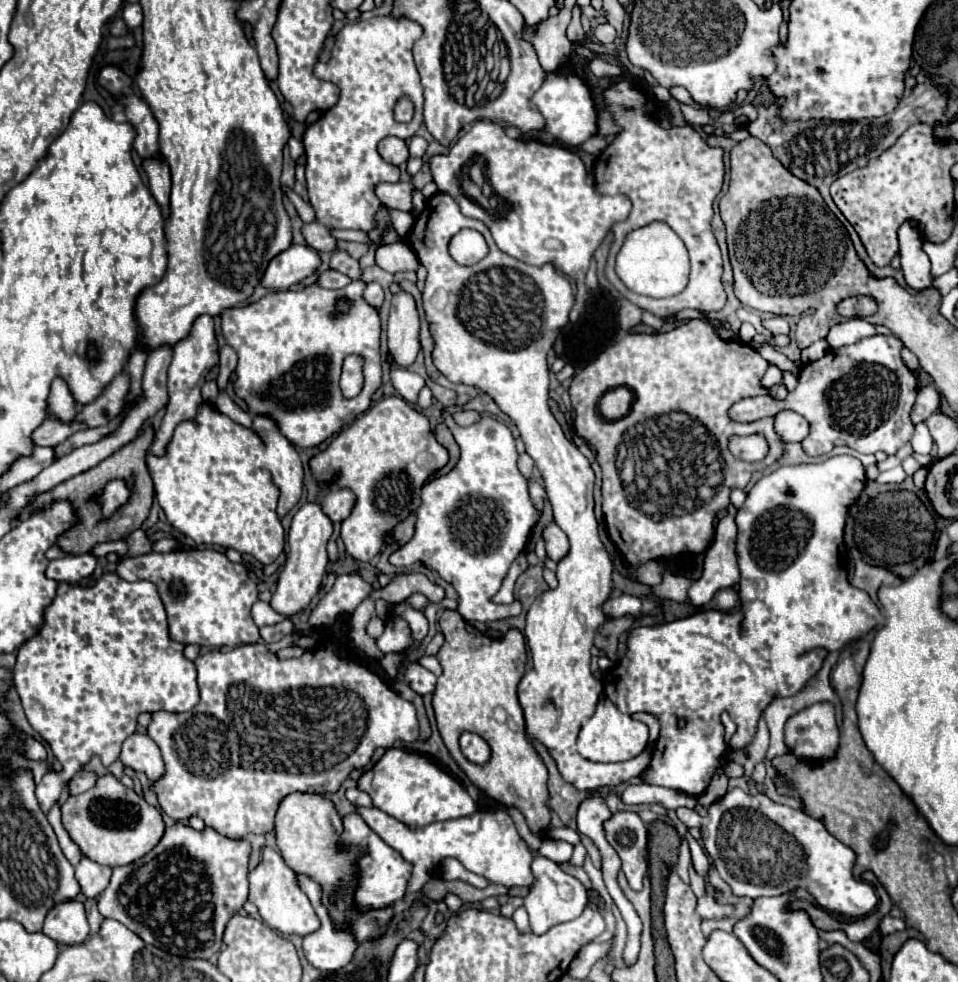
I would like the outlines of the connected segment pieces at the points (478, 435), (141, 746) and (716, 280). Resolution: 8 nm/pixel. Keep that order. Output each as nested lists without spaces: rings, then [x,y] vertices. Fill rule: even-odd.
[[[445,410],[445,424],[461,448],[461,458],[449,474],[423,486],[415,536],[389,560],[395,566],[411,566],[413,562],[431,566],[457,590],[457,610],[465,620],[493,622],[519,616],[523,612],[519,600],[513,604],[493,602],[511,562],[525,550],[531,528],[541,518],[529,498],[529,480],[517,468],[515,438],[503,422],[485,414],[471,426],[459,426]]]
[[[133,734],[123,742],[121,762],[135,772],[147,774],[149,780],[159,780],[165,774],[165,764],[159,752],[159,746],[145,734]]]
[[[621,80],[615,86],[611,86],[609,90],[605,90],[603,94],[609,112],[613,114],[615,122],[623,128],[623,132],[609,144],[609,148],[605,148],[601,152],[601,156],[597,158],[595,164],[595,186],[599,194],[627,194],[633,202],[633,210],[629,214],[629,218],[625,222],[619,222],[613,226],[613,234],[615,234],[615,242],[611,246],[609,258],[607,258],[607,266],[605,266],[605,276],[607,280],[621,292],[623,298],[627,298],[629,302],[637,304],[641,310],[647,310],[651,314],[655,314],[657,318],[663,318],[667,314],[673,314],[677,310],[683,308],[693,308],[699,312],[715,312],[721,310],[725,306],[725,290],[721,284],[721,274],[723,274],[723,260],[721,260],[721,250],[717,246],[717,240],[713,236],[711,230],[711,218],[713,218],[713,200],[715,196],[721,192],[723,186],[723,150],[721,148],[711,148],[707,146],[707,142],[701,138],[701,134],[697,130],[693,130],[691,126],[681,126],[681,128],[661,128],[655,120],[653,120],[653,112],[657,112],[657,102],[655,98],[647,96],[637,88],[631,86],[629,80]],[[651,222],[665,222],[687,246],[689,250],[689,258],[691,258],[691,276],[689,276],[689,284],[687,288],[671,298],[647,298],[641,294],[635,294],[631,290],[627,290],[623,286],[623,282],[619,282],[619,276],[615,274],[615,256],[621,250],[625,236],[637,228],[643,228]]]

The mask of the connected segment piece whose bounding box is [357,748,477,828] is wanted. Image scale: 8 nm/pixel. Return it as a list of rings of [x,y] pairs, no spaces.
[[[389,748],[385,756],[361,776],[357,788],[371,796],[375,808],[411,828],[425,826],[435,820],[463,818],[477,812],[477,804],[473,802],[473,798],[467,794],[465,788],[457,788],[449,774],[441,772],[433,762],[419,754],[395,748]]]

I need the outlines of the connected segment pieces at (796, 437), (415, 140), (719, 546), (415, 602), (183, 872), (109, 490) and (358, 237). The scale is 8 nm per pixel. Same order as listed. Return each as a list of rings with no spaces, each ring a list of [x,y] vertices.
[[[787,410],[775,416],[775,432],[783,442],[801,442],[807,436],[807,420]]]
[[[413,136],[409,142],[409,152],[411,156],[423,156],[427,150],[427,140],[421,136]]]
[[[729,506],[727,516],[719,520],[713,544],[705,554],[707,562],[703,566],[703,576],[689,588],[689,602],[697,608],[707,606],[719,588],[739,584],[739,568],[735,556],[735,538],[737,538],[737,526],[733,520],[735,512],[737,510]]]
[[[415,592],[415,594],[407,596],[403,602],[405,602],[405,604],[409,604],[411,608],[415,608],[415,610],[421,610],[421,612],[425,612],[425,608],[429,606],[429,598],[427,598],[427,596],[423,596],[423,594],[419,594],[419,592]]]
[[[175,824],[165,830],[159,844],[127,866],[113,868],[109,886],[99,894],[99,912],[105,918],[115,918],[131,932],[139,934],[143,942],[167,950],[169,954],[183,958],[211,958],[223,944],[223,930],[231,914],[239,912],[247,900],[247,860],[251,846],[245,840],[223,838],[215,830],[205,828],[197,832],[189,826]]]
[[[109,482],[99,498],[101,506],[103,506],[103,514],[107,514],[107,518],[111,518],[111,514],[123,506],[129,500],[129,486],[127,482]]]
[[[333,230],[331,234],[338,240],[372,243],[367,234],[360,230]]]

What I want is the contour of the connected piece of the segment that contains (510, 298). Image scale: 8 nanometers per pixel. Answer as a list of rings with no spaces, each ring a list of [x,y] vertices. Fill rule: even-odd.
[[[435,194],[431,200],[427,200],[425,206],[433,206],[423,210],[421,216],[427,218],[427,226],[421,224],[421,216],[417,218],[411,234],[409,244],[419,256],[419,262],[427,268],[427,282],[423,290],[423,306],[425,306],[425,318],[429,322],[431,336],[435,340],[433,350],[433,362],[437,370],[447,376],[455,384],[469,384],[475,388],[481,388],[485,394],[489,394],[495,404],[517,424],[521,438],[525,442],[527,454],[535,460],[543,482],[547,498],[553,506],[553,518],[563,528],[563,532],[569,538],[569,552],[557,562],[557,588],[545,590],[537,594],[535,602],[531,604],[527,612],[527,626],[525,626],[525,638],[527,646],[531,650],[533,670],[529,670],[519,683],[519,702],[525,712],[527,722],[527,734],[531,738],[537,738],[547,746],[553,760],[557,762],[557,768],[565,782],[573,784],[577,790],[583,792],[595,792],[601,788],[611,788],[621,782],[627,782],[631,778],[637,778],[651,760],[651,750],[643,750],[639,756],[627,760],[627,762],[615,762],[615,764],[603,764],[603,762],[587,762],[585,758],[579,758],[575,754],[575,738],[579,734],[579,726],[593,714],[595,702],[603,690],[601,682],[593,678],[589,670],[591,662],[591,648],[593,648],[593,636],[597,628],[605,622],[603,616],[603,602],[611,594],[611,574],[613,574],[613,560],[609,552],[605,550],[601,538],[599,538],[599,524],[595,518],[595,498],[593,498],[593,486],[595,486],[595,474],[591,470],[589,458],[585,458],[579,448],[563,434],[559,422],[549,410],[549,366],[547,366],[547,350],[557,340],[557,334],[565,324],[569,322],[569,310],[573,306],[573,290],[567,276],[555,270],[555,266],[529,266],[521,260],[515,260],[513,256],[507,256],[501,252],[487,226],[479,220],[467,218],[461,214],[457,202],[449,194]],[[463,228],[477,228],[479,234],[487,240],[489,254],[479,260],[475,266],[461,266],[457,264],[449,254],[449,242],[451,238],[463,230]]]

